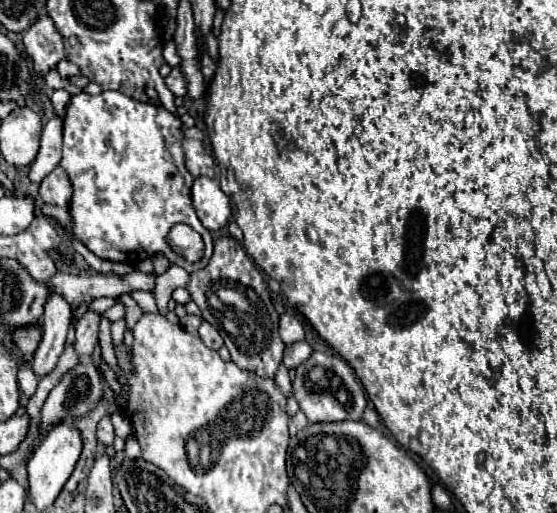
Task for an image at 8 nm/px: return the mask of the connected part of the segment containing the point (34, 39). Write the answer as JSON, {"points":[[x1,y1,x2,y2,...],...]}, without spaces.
{"points":[[48,16,38,18,38,22,24,32,22,40,28,56,32,58,34,72,38,72,40,76,44,76,62,58,66,58,66,52,62,48,62,36,58,36,58,30]]}

